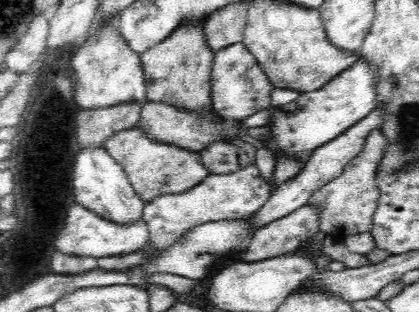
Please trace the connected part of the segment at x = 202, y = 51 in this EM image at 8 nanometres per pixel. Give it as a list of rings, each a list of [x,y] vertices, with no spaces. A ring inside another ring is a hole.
[[[182,22],[164,41],[140,54],[147,88],[147,100],[168,103],[179,109],[194,110],[199,115],[212,113],[211,71],[215,53],[206,44],[204,24]]]

